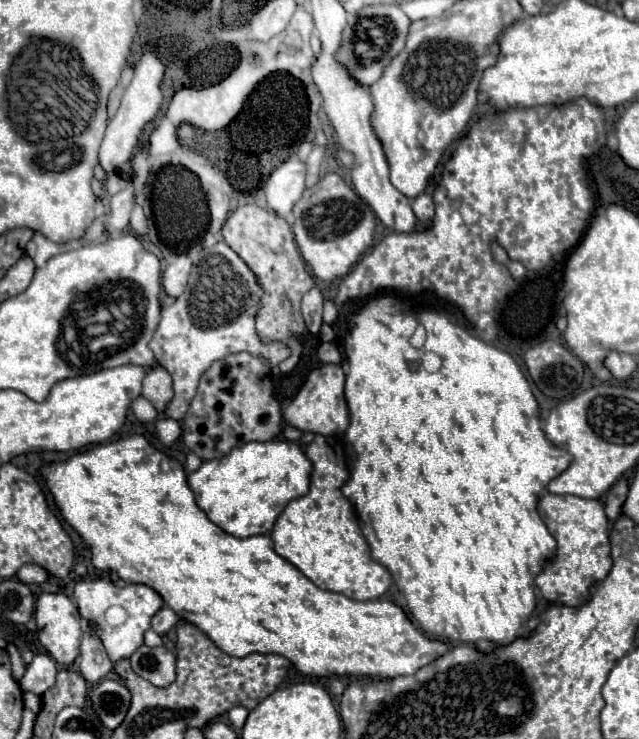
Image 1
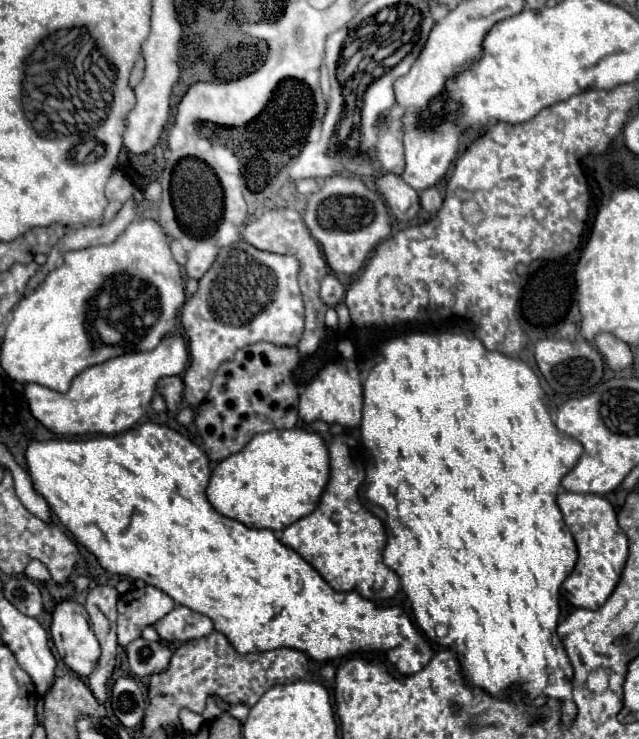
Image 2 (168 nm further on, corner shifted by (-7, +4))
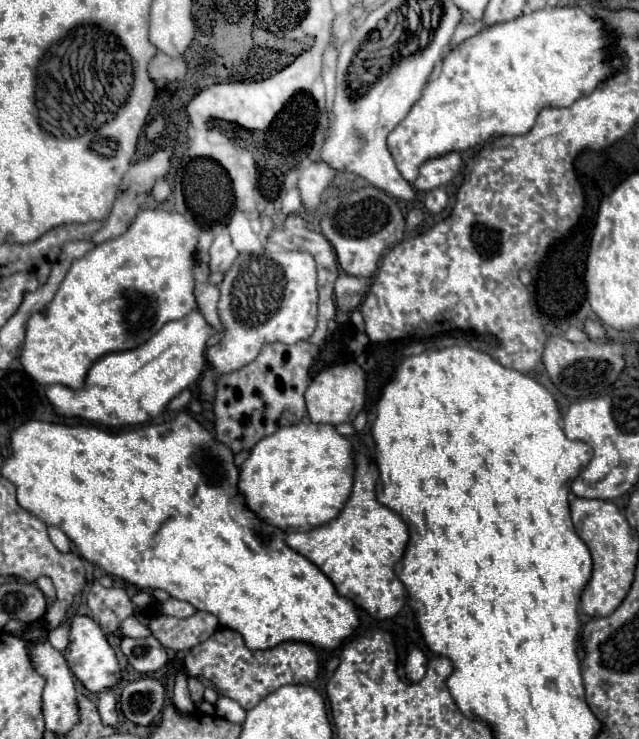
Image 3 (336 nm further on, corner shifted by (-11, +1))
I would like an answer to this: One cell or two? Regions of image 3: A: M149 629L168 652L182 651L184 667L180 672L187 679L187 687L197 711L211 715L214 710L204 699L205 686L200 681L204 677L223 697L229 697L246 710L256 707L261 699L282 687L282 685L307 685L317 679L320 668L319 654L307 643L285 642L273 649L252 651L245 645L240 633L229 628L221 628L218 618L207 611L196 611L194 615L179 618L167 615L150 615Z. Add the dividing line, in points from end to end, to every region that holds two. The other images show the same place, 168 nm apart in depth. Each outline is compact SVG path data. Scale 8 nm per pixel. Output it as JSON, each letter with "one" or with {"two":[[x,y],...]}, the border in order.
{"A":{"two":[[219,626],[206,640],[197,643],[183,653]]}}

